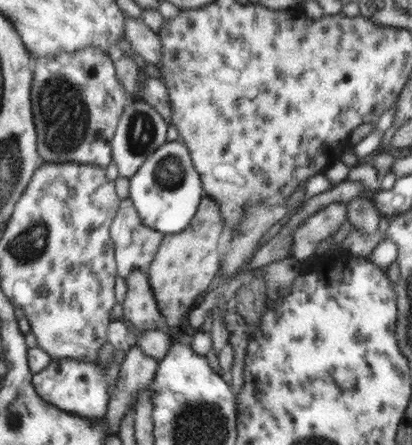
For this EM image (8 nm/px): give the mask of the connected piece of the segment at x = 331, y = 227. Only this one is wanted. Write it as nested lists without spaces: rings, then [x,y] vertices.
[[[339,201],[319,207],[314,214],[305,218],[289,233],[289,257],[302,262],[311,256],[329,236],[347,220],[345,204]]]

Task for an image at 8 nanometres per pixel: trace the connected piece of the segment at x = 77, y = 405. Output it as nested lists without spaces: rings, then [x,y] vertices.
[[[72,358],[51,359],[46,368],[32,375],[32,385],[36,393],[51,406],[65,410],[67,414],[77,414],[79,418],[96,422],[104,418],[108,408],[108,370],[108,364],[98,366],[95,363],[72,360]]]

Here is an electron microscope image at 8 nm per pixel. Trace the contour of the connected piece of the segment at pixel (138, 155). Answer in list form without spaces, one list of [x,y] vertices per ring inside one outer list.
[[[129,102],[124,113],[120,115],[116,126],[115,136],[111,141],[111,163],[117,166],[118,176],[129,178],[139,168],[139,165],[155,150],[166,143],[165,130],[169,124],[165,123],[159,114],[145,102]]]

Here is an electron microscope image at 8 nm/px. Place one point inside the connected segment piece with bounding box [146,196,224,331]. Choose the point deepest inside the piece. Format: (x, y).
(185, 263)

